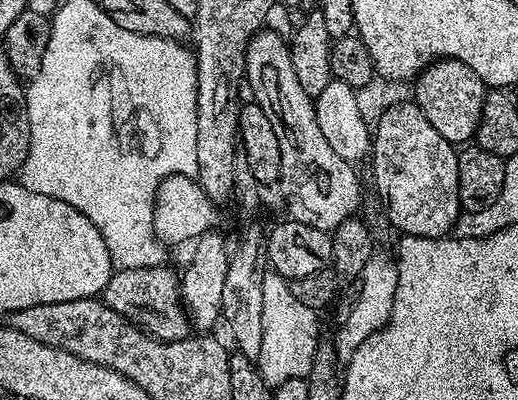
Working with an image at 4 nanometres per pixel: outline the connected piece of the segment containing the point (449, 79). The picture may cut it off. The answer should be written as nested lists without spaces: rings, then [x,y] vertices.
[[[437,59],[416,77],[414,81],[416,96],[414,102],[426,114],[426,122],[442,134],[453,146],[464,146],[475,137],[478,122],[482,118],[482,106],[486,86],[470,66],[457,60]]]

